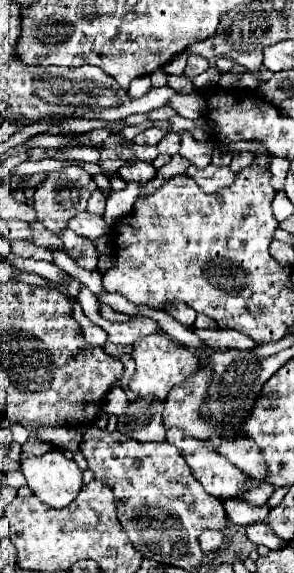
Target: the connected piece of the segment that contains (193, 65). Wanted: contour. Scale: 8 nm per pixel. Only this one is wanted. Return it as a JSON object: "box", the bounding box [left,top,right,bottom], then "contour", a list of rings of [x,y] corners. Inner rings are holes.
{"box":[183,56,209,78],"contour":[[[189,56],[183,76],[187,76],[187,78],[195,78],[195,76],[199,76],[201,72],[205,72],[207,68],[209,68],[209,62],[207,62],[203,56]]]}

